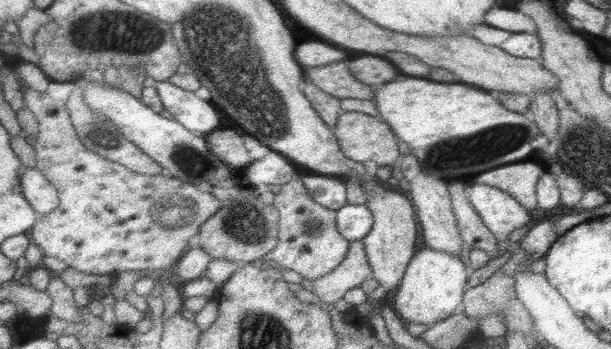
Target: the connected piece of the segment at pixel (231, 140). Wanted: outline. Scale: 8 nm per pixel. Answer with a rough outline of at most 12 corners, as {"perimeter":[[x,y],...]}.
{"perimeter":[[236,128],[206,136],[210,152],[230,168],[248,166]]}

